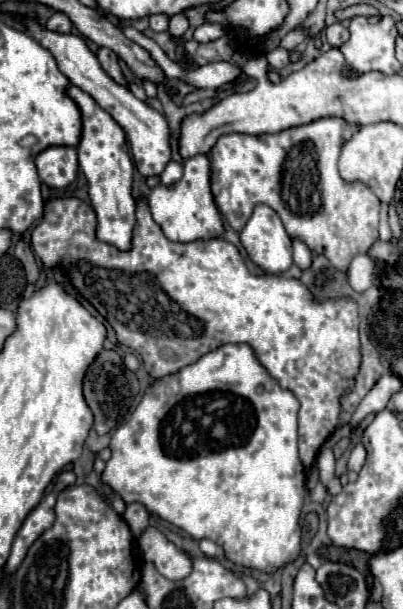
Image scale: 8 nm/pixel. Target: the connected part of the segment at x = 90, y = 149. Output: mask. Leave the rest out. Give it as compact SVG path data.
M70 84L66 94L76 102L82 114L82 136L80 144L76 146L78 150L78 164L80 170L84 172L88 180L88 196L92 202L92 208L98 216L98 226L96 226L96 236L112 244L120 250L130 248L130 238L132 238L132 228L134 228L134 198L132 198L132 174L134 174L134 164L130 158L128 142L124 130L118 126L118 122L102 110L90 94L84 90L78 90L78 86Z

